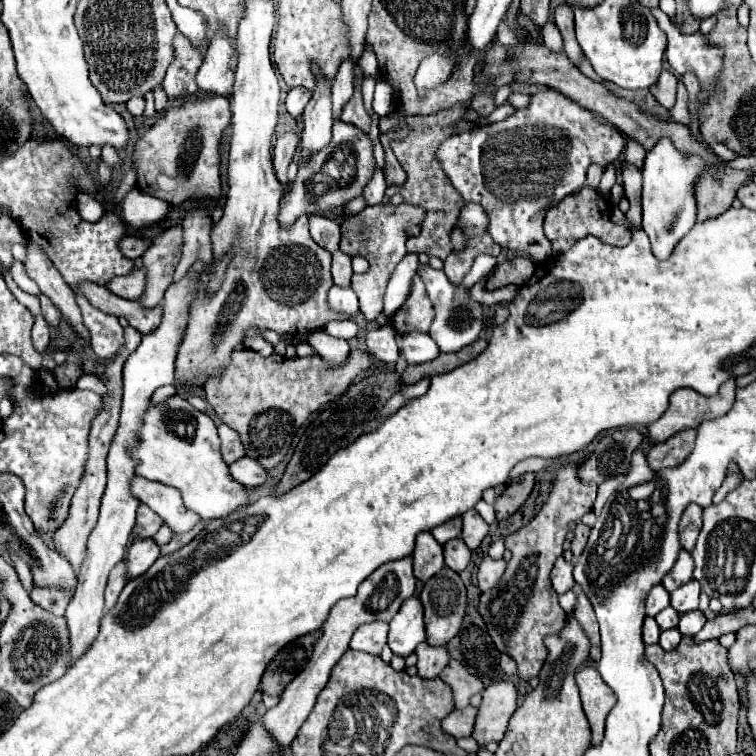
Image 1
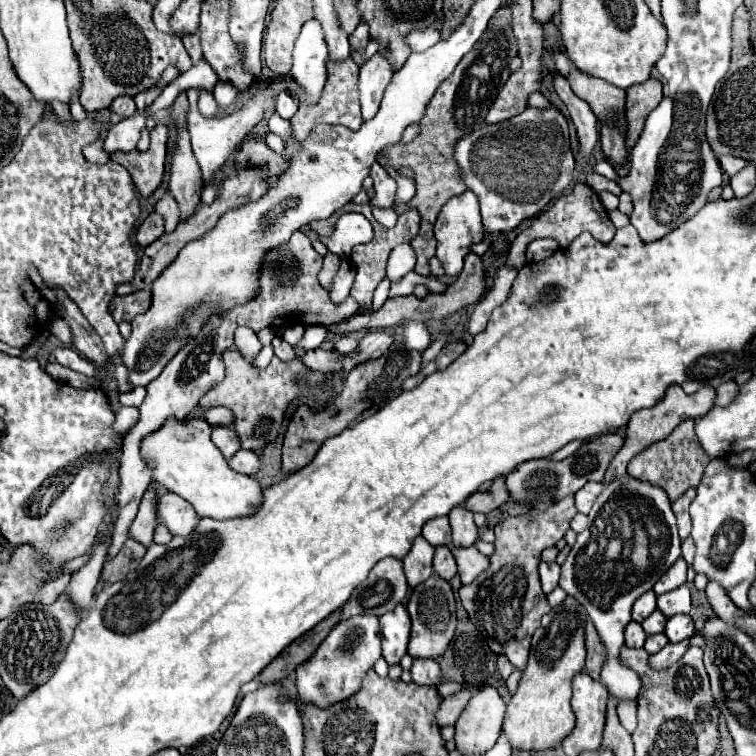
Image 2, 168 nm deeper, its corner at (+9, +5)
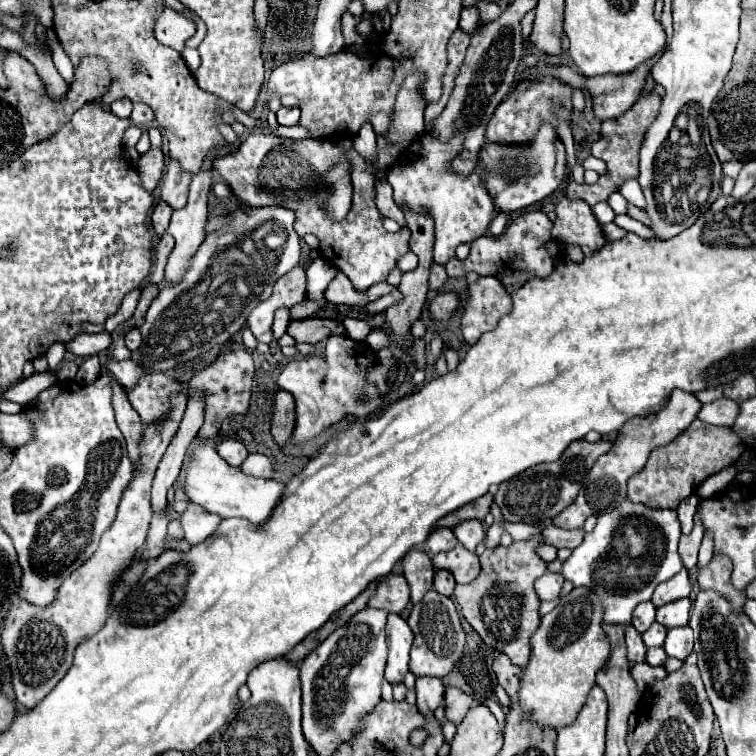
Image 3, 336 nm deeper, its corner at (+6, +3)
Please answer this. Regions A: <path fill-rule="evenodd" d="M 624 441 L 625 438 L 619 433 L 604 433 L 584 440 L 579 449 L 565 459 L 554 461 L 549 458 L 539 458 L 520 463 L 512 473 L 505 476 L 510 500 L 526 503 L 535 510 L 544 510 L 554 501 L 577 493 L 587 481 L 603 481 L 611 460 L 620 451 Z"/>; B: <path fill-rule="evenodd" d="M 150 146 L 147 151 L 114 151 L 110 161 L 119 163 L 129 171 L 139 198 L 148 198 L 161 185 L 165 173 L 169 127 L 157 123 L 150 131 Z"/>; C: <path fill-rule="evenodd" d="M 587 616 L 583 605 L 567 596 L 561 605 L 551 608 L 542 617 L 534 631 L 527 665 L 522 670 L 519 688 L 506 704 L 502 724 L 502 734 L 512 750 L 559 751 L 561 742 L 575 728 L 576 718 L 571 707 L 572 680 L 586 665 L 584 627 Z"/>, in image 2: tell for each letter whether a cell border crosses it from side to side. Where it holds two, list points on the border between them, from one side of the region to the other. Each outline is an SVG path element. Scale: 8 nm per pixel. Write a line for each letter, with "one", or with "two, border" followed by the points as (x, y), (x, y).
A: one
B: one
C: one

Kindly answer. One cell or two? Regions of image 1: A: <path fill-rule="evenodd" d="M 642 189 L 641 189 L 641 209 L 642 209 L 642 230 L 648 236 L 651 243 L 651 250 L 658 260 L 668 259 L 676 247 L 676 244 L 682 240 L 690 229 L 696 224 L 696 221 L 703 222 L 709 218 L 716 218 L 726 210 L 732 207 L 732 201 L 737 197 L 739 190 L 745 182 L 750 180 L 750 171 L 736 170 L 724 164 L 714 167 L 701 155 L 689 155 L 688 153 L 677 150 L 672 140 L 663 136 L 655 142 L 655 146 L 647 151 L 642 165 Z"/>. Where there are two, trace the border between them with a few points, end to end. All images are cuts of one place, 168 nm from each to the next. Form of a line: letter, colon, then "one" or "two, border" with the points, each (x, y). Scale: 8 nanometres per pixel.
A: two, border (721, 168), (718, 178), (706, 174), (696, 184), (694, 194), (696, 196), (697, 220)

